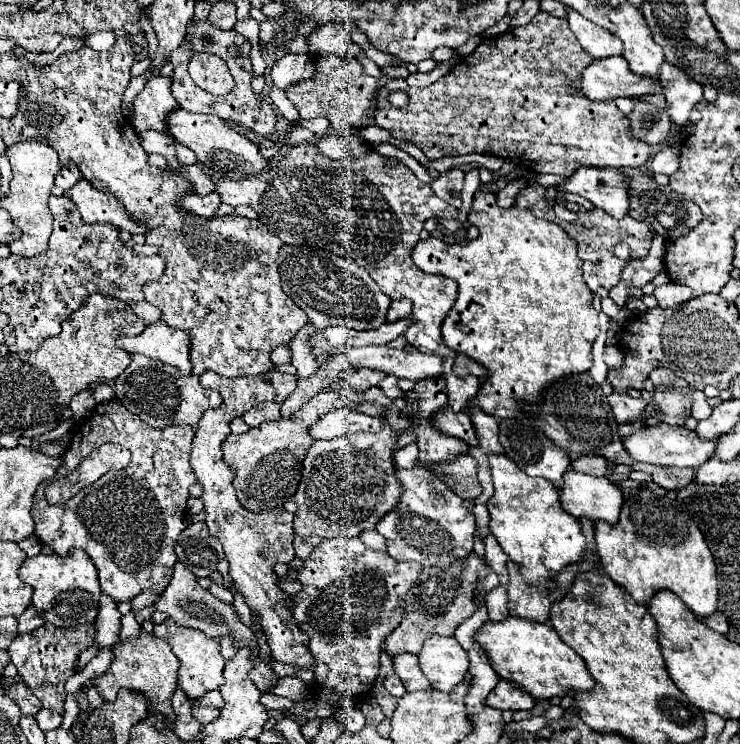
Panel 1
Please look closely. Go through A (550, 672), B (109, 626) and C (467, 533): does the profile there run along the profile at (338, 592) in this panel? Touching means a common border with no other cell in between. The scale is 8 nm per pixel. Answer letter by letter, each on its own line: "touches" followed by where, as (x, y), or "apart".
A: apart
B: apart
C: touches (404, 560)

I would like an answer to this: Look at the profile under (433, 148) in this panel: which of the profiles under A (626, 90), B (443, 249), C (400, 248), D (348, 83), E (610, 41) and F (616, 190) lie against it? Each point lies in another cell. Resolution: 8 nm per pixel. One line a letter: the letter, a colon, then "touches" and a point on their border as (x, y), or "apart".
A: touches (583, 94)
B: apart
C: apart
D: touches (375, 100)
E: touches (578, 40)
F: touches (593, 166)

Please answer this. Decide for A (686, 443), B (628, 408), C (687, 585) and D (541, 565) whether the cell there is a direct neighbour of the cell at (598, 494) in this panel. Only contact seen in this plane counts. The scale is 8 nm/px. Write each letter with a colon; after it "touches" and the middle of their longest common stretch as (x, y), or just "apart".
A: apart
B: apart
C: touches (618, 517)
D: touches (565, 510)

